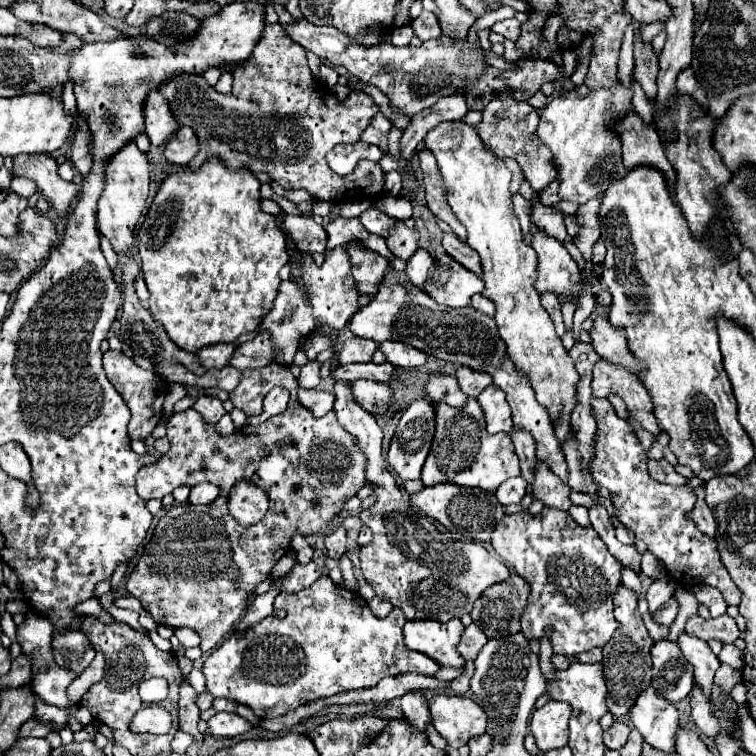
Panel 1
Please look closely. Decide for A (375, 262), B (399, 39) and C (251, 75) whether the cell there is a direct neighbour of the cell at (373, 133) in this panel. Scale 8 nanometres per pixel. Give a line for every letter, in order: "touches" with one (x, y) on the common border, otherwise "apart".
A: apart
B: apart
C: touches (368, 125)

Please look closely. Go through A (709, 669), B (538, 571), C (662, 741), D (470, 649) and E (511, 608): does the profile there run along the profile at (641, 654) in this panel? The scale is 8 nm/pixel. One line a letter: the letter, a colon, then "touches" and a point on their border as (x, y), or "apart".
A: apart
B: touches (614, 615)
C: touches (635, 699)
D: apart
E: apart

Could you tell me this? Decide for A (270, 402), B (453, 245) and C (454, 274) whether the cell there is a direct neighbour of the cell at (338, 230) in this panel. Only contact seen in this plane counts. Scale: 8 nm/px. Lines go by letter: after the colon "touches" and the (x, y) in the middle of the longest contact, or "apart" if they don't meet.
A: apart
B: apart
C: apart

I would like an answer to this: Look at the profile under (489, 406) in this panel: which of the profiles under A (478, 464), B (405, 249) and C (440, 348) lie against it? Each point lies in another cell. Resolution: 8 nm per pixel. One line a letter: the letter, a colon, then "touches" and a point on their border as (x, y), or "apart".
A: touches (485, 420)
B: apart
C: touches (506, 400)

